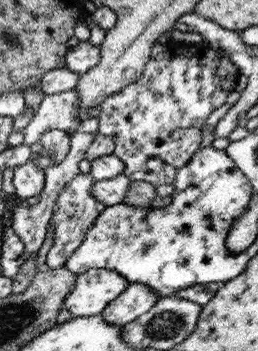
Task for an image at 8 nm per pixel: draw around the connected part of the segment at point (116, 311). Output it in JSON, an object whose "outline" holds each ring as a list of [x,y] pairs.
{"outline":[[[128,283],[128,287],[113,302],[105,306],[101,315],[108,323],[125,326],[145,314],[160,300],[159,295],[151,287],[141,283]]]}

